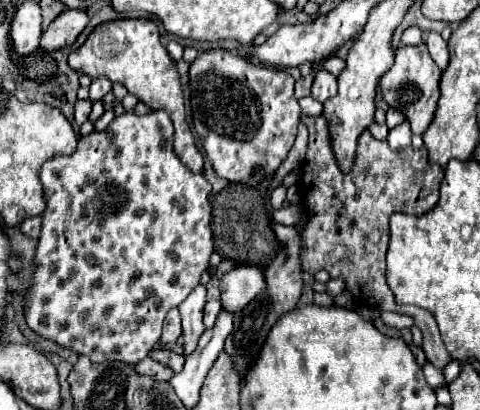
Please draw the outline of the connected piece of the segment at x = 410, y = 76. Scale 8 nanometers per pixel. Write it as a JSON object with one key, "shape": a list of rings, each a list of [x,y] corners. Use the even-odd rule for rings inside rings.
{"shape":[[[419,44],[419,46],[401,46],[401,48],[397,48],[395,50],[395,64],[379,80],[383,98],[389,102],[389,106],[399,108],[407,116],[407,122],[411,124],[413,134],[423,134],[435,118],[437,100],[441,96],[439,78],[441,78],[441,70],[431,60],[431,56],[427,52],[427,46]]]}

